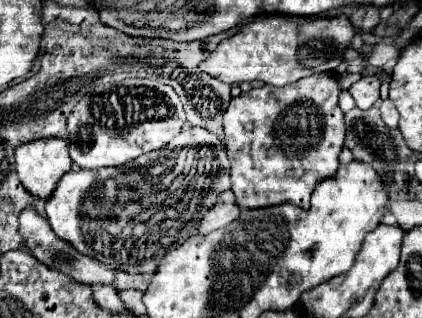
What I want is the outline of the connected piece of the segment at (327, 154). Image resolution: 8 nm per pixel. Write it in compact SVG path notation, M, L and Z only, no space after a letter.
M312 74L288 86L262 86L232 98L224 114L224 146L232 162L232 192L240 208L264 208L294 202L300 208L310 206L314 186L338 170L338 156L344 146L344 112L338 106L342 94L336 74Z

